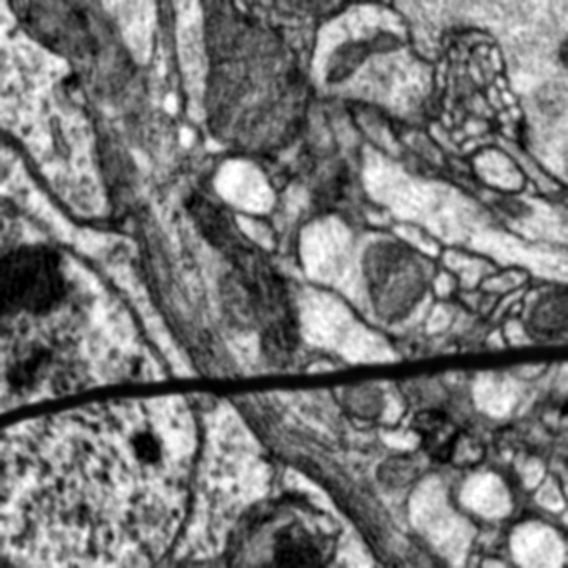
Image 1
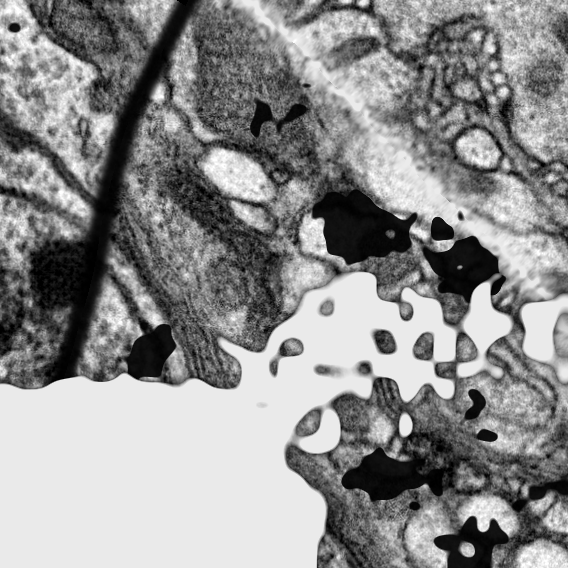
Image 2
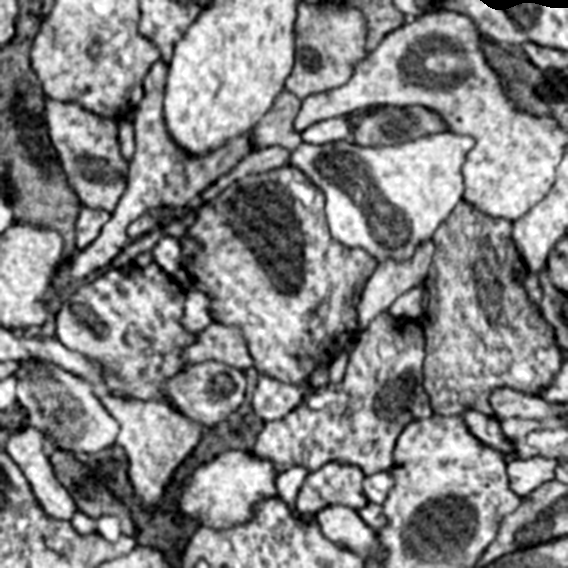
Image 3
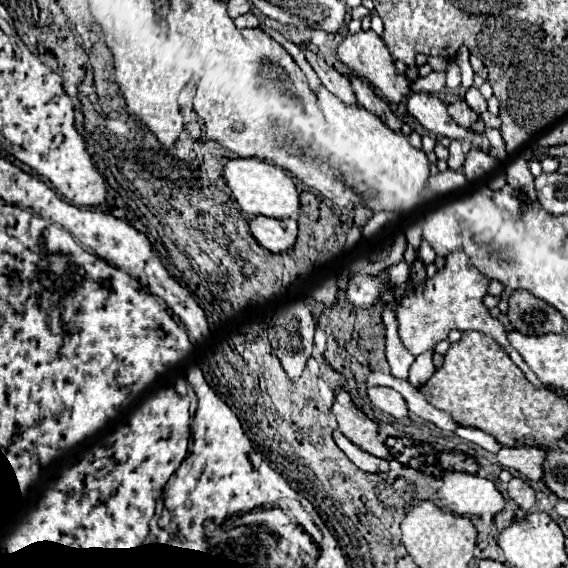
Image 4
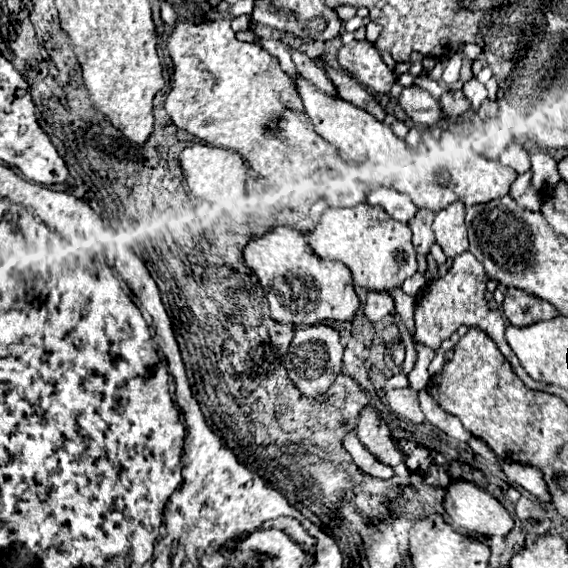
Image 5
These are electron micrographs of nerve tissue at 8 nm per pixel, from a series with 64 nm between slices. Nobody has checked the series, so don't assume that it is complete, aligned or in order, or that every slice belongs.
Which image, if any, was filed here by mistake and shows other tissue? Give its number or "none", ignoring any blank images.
3

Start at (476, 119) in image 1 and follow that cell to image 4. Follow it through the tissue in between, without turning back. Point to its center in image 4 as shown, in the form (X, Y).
(456, 150)

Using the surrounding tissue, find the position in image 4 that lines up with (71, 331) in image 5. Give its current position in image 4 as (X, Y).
(106, 358)

